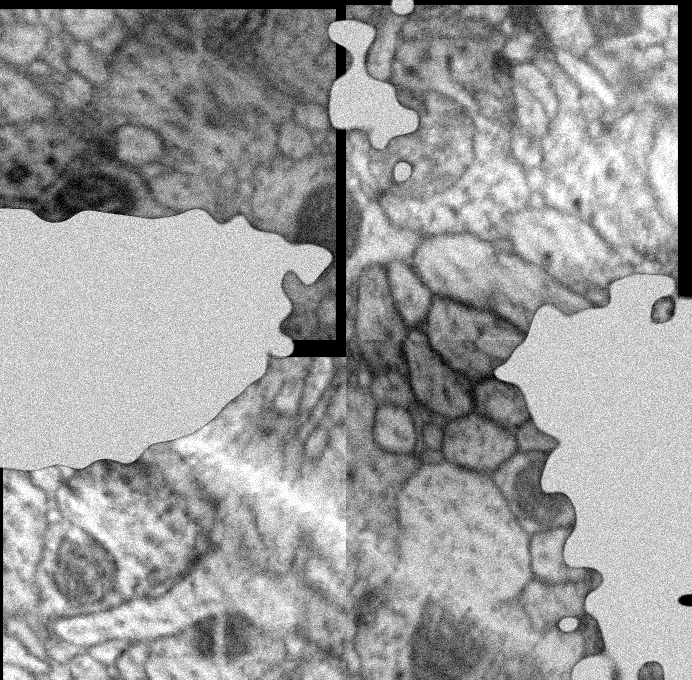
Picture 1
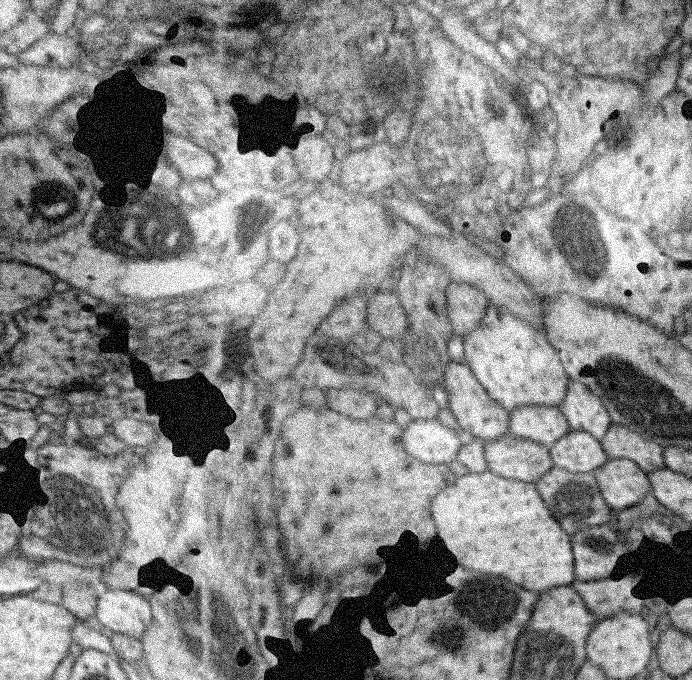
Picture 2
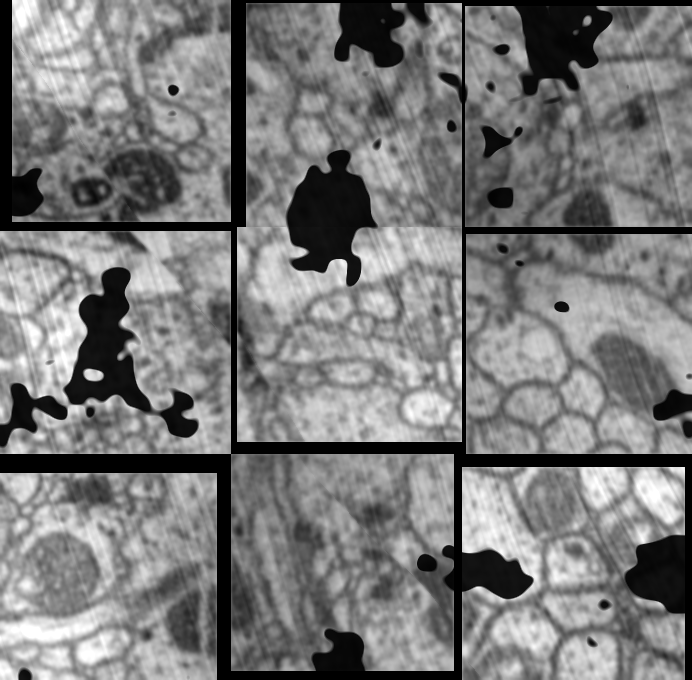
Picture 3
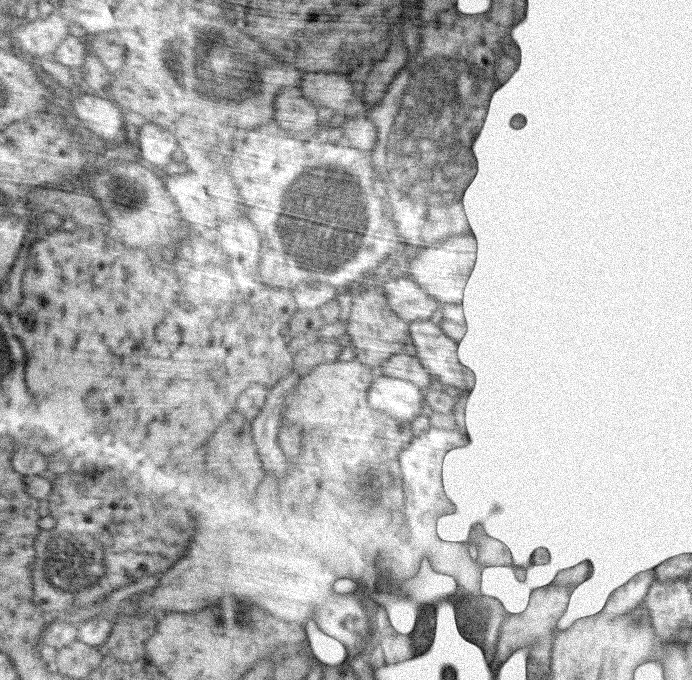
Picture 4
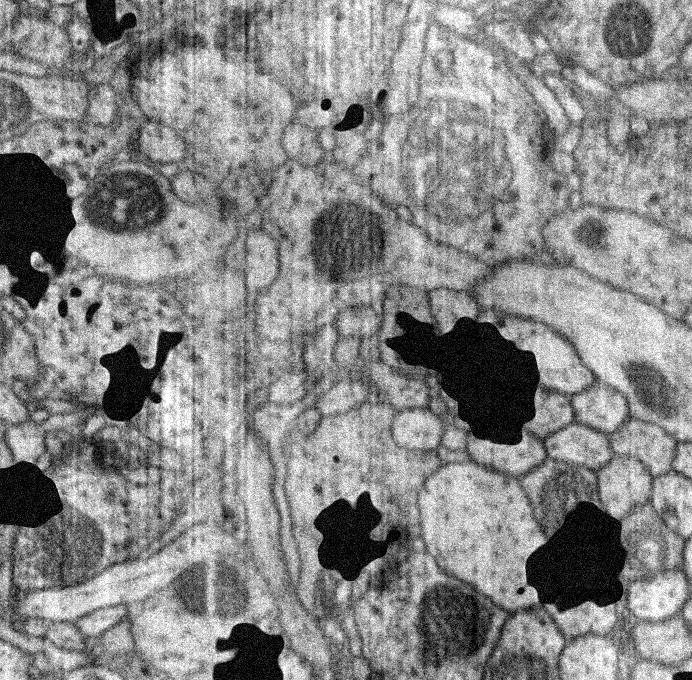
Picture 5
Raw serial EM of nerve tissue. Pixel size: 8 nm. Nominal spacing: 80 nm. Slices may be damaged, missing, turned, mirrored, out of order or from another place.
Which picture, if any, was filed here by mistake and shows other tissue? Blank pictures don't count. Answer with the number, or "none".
none

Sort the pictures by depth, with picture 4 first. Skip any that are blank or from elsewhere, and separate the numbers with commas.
4, 1, 5, 3, 2

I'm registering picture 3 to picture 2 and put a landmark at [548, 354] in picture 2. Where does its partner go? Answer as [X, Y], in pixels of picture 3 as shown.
[549, 335]

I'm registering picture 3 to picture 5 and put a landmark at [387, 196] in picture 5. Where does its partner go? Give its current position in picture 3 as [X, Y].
[407, 197]

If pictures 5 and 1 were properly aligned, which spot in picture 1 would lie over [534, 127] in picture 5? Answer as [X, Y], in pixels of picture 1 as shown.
[500, 116]

